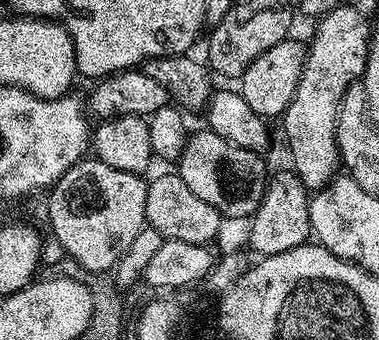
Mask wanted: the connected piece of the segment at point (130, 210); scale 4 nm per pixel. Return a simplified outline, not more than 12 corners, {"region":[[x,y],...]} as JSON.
{"region":[[96,156],[50,187],[62,253],[110,271],[146,223],[148,179]]}

